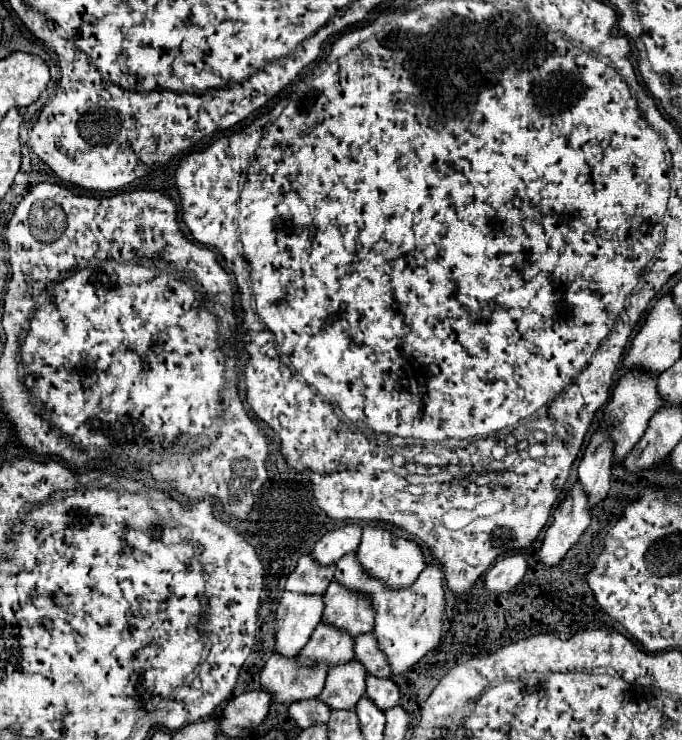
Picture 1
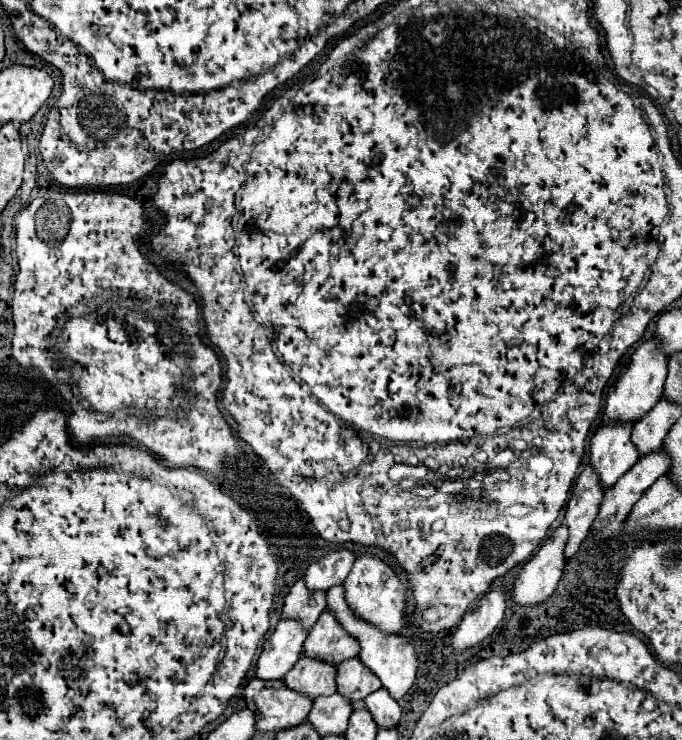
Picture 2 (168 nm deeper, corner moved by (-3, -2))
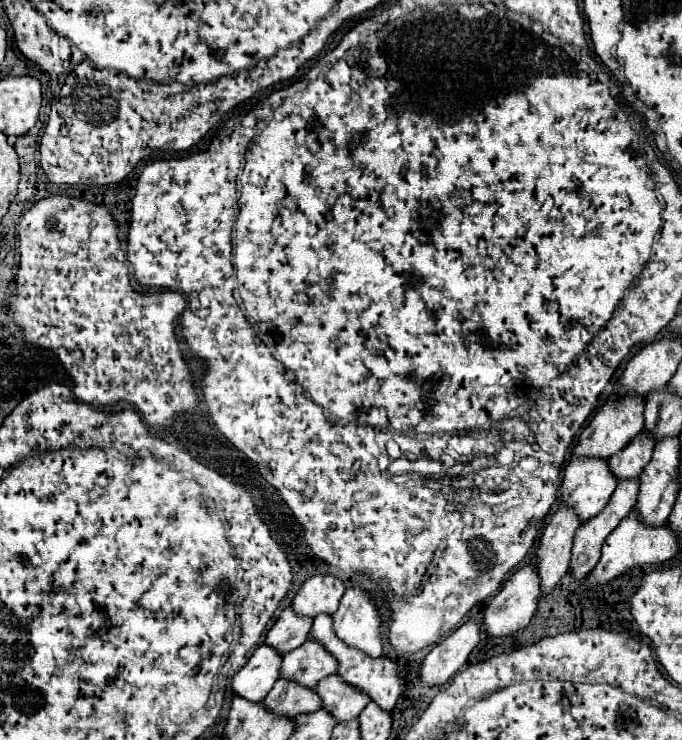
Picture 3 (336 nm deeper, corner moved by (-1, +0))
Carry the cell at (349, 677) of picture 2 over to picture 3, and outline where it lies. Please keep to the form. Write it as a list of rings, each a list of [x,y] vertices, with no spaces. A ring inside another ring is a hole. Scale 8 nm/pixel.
[[[333,674],[323,678],[315,692],[323,700],[323,710],[327,710],[337,722],[355,720],[369,704],[367,698],[357,694],[357,690],[351,690],[351,686],[347,686],[345,682],[339,682],[339,678],[335,678]]]

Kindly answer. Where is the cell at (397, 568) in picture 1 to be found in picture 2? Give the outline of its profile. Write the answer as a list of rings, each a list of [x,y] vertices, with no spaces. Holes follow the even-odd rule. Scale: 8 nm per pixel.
[[[369,552],[361,554],[355,560],[345,580],[345,598],[349,600],[349,606],[363,620],[379,626],[383,632],[399,632],[405,626],[407,594],[409,594],[409,586],[397,576],[397,572],[389,566],[389,562]]]

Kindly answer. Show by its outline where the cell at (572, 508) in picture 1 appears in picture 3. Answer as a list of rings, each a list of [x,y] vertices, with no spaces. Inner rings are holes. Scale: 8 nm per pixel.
[[[527,564],[521,570],[513,572],[507,578],[507,582],[503,584],[503,588],[499,590],[499,594],[483,610],[483,628],[485,628],[487,636],[493,636],[493,638],[507,636],[507,634],[513,634],[513,632],[525,628],[537,610],[539,594],[541,594],[539,578],[537,578],[533,564]]]

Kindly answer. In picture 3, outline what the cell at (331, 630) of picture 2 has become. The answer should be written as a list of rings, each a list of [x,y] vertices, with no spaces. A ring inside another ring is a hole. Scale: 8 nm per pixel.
[[[305,642],[299,650],[285,654],[279,670],[279,678],[293,680],[305,688],[315,688],[319,680],[331,674],[335,674],[335,658],[315,642]]]

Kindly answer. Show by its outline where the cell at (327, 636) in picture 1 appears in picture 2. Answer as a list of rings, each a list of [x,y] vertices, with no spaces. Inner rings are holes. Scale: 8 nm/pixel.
[[[301,656],[293,670],[287,672],[283,682],[289,684],[289,688],[303,692],[311,698],[329,696],[337,690],[337,666],[327,664],[319,658]]]

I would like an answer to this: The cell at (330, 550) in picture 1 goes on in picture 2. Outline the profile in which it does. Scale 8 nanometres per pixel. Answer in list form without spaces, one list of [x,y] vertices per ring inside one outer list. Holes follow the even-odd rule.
[[[347,548],[333,550],[325,554],[319,562],[307,568],[305,572],[305,584],[309,590],[327,590],[333,584],[343,584],[345,576],[349,574],[353,566],[355,554]]]

